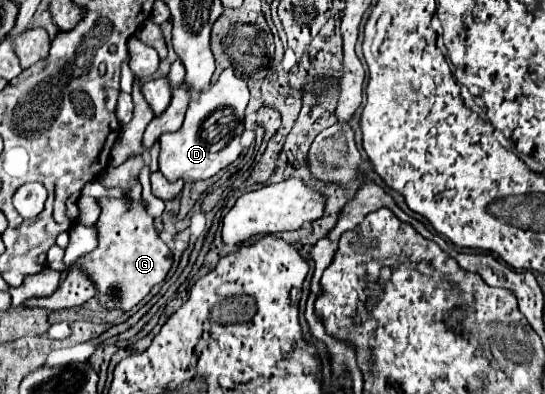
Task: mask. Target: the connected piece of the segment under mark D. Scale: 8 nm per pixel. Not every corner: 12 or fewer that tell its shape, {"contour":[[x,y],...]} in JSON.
{"contour":[[228,67],[160,137],[160,173],[200,181],[240,155],[248,87]]}

